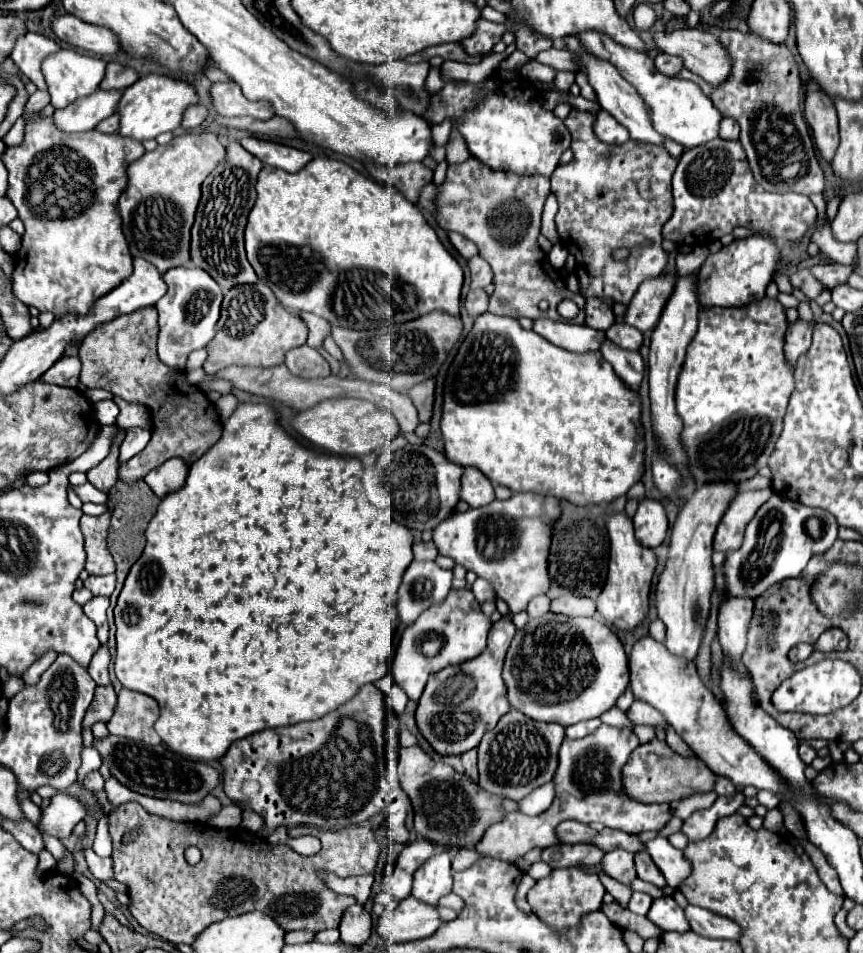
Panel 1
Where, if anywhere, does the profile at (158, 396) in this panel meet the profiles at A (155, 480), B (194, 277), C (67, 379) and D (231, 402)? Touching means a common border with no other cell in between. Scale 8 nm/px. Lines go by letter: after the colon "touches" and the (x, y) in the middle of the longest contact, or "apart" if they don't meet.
A: touches (166, 460)
B: touches (157, 344)
C: touches (81, 368)
D: touches (217, 411)

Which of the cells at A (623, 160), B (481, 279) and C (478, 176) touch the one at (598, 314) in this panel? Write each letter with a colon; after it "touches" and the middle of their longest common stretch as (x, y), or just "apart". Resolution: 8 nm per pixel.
A: touches (593, 296)
B: apart
C: touches (585, 310)

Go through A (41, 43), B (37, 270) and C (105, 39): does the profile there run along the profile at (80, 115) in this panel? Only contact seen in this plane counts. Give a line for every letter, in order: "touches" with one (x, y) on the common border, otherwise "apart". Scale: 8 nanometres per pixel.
A: apart
B: touches (70, 132)
C: apart

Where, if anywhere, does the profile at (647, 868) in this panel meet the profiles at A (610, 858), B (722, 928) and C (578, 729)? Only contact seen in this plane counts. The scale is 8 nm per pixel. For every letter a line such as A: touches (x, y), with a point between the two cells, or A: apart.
A: touches (635, 866)
B: apart
C: apart

